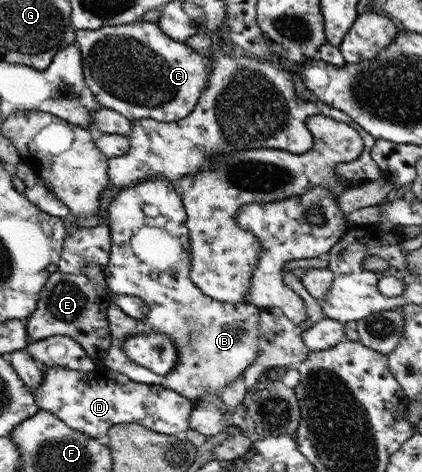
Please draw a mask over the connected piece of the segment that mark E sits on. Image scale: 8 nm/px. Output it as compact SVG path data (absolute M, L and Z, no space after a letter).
M55 271L51 274L38 301L38 309L25 320L27 336L31 341L53 338L57 335L71 336L85 349L87 355L100 362L113 346L113 332L109 320L110 300L101 285L84 276L82 273L68 274L67 272Z

